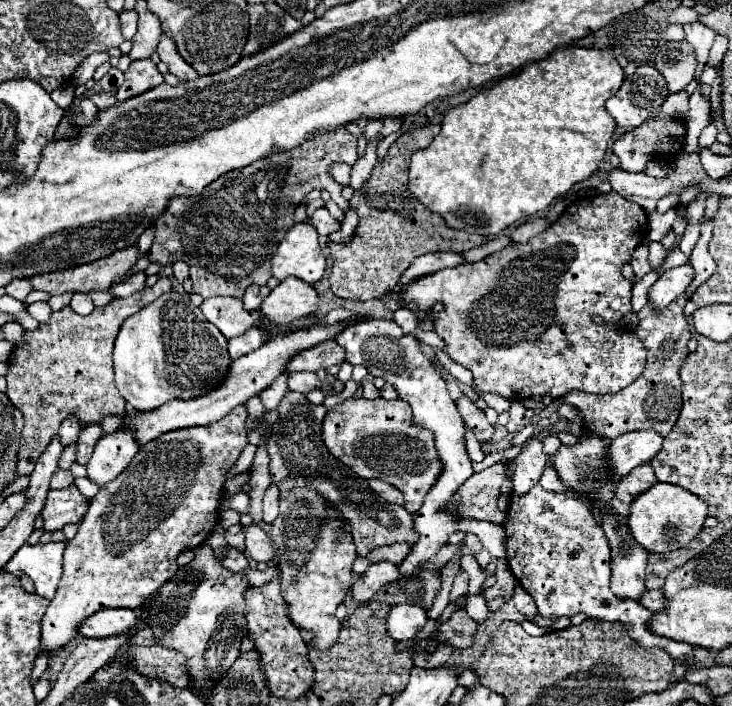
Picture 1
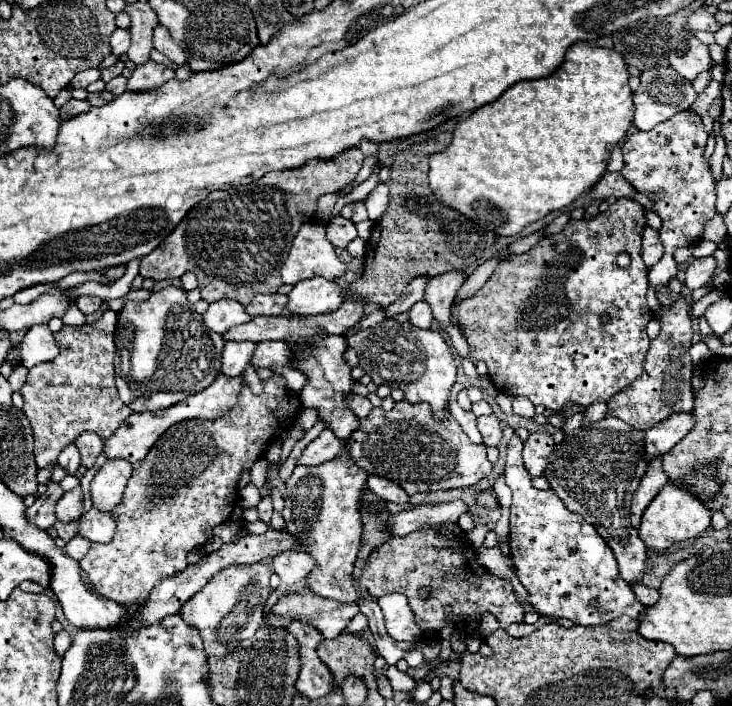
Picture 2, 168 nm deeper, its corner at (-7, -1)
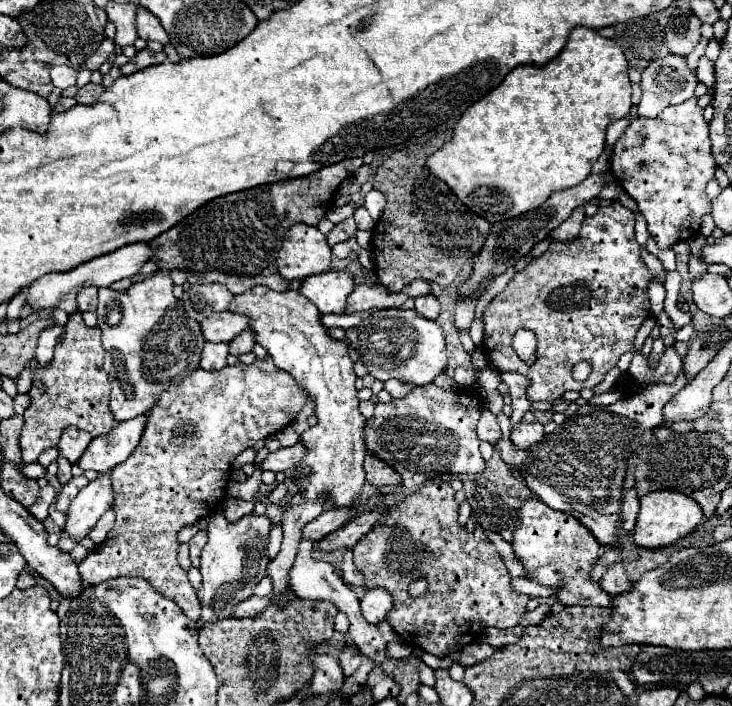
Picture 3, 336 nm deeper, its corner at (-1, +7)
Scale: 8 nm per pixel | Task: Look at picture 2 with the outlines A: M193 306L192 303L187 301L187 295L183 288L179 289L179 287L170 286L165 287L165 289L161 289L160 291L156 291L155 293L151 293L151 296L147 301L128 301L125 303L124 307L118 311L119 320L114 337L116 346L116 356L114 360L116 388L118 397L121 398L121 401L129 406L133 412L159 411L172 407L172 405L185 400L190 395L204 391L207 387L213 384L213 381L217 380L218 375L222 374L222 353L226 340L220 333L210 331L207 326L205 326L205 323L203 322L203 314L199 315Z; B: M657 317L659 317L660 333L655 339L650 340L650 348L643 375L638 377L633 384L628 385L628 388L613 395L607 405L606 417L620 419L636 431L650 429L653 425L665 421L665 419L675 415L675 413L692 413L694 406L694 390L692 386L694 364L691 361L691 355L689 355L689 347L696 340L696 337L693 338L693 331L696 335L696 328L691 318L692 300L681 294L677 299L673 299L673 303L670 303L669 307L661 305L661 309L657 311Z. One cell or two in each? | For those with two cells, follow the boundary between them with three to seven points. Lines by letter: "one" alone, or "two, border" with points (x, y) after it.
A: one
B: one

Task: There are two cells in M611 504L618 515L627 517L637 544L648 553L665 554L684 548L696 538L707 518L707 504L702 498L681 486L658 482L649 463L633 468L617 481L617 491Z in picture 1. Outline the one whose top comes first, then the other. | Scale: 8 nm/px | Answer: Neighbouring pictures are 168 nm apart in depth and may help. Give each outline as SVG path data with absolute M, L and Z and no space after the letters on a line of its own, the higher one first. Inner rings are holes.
M649 463L633 468L633 471L629 472L627 476L621 477L621 480L617 481L617 491L611 500L612 508L620 516L629 516L633 500L657 482L658 479Z
M657 482L633 500L627 522L639 546L648 553L665 554L684 548L696 538L706 518L707 504L702 498L681 486Z

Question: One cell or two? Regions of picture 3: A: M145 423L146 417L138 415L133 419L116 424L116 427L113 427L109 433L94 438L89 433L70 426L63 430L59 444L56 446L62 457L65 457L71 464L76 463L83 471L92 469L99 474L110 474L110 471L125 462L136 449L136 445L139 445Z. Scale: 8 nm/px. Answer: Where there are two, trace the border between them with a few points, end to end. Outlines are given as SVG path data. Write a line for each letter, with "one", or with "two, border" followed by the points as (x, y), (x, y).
A: two, border (94, 438), (84, 449), (76, 461), (77, 463)

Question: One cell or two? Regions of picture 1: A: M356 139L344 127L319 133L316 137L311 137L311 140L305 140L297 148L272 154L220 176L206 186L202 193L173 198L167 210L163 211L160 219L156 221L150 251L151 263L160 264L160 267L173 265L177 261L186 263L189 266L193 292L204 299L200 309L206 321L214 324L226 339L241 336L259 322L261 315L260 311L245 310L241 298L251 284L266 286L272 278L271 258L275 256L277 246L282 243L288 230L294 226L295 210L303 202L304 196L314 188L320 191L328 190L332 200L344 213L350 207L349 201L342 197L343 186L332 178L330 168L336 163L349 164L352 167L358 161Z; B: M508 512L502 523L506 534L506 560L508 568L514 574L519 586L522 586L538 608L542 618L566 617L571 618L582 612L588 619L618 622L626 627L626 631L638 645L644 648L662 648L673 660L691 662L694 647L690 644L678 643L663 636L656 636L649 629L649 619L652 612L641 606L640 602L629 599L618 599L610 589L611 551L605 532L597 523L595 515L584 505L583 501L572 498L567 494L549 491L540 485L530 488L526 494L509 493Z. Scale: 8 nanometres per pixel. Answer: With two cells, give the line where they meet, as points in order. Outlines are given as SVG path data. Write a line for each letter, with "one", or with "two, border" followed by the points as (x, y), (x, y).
A: two, border (240, 298), (220, 295), (204, 299)
B: one

